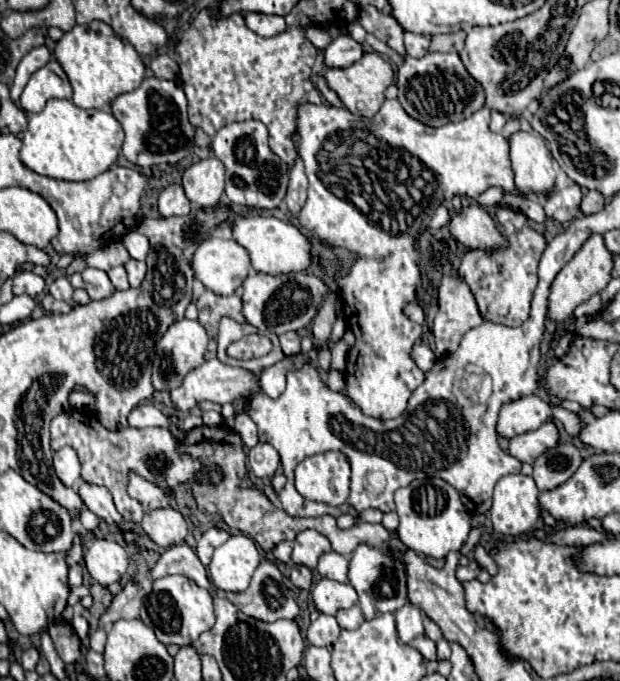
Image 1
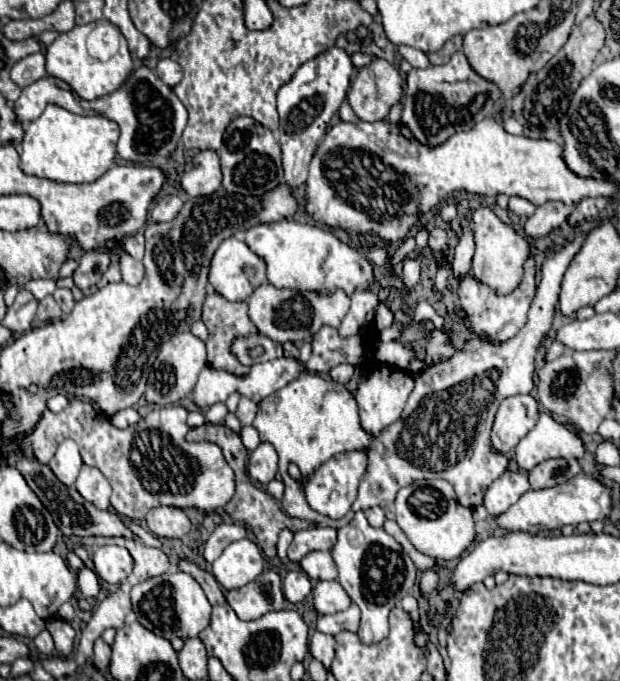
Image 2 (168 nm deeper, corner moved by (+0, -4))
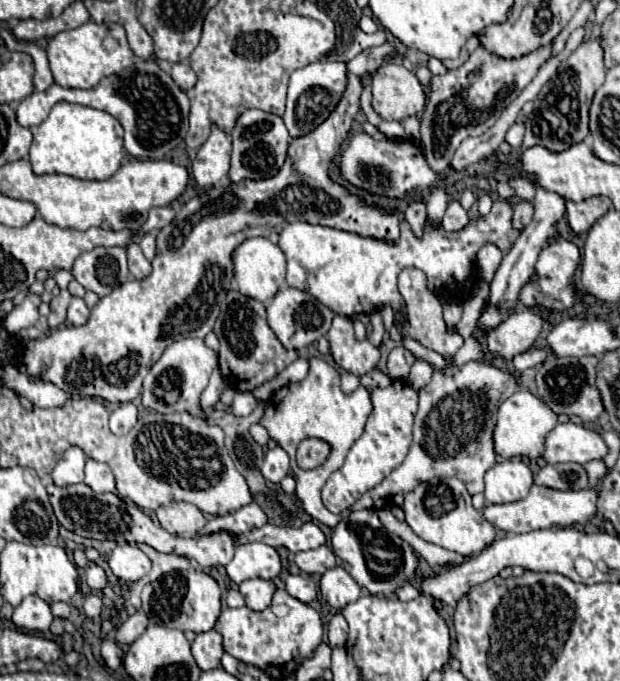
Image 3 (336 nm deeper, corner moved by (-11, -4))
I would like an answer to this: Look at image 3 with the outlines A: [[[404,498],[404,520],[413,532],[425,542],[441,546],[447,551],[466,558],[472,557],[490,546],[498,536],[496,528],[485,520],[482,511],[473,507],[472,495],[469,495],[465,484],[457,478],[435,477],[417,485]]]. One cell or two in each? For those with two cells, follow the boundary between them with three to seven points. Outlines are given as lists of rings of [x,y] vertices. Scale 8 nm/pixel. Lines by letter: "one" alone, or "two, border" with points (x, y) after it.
A: one

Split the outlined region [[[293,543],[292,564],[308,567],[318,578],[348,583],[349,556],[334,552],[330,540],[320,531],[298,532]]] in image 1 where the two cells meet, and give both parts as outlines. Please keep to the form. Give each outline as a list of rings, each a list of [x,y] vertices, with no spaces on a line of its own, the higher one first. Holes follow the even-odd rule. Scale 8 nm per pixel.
[[[313,529],[298,532],[293,543],[292,564],[306,566],[313,572],[320,555],[332,549],[330,540]]]
[[[332,548],[329,552],[320,555],[314,574],[318,578],[328,578],[335,582],[348,583],[348,562],[349,556],[337,554]]]

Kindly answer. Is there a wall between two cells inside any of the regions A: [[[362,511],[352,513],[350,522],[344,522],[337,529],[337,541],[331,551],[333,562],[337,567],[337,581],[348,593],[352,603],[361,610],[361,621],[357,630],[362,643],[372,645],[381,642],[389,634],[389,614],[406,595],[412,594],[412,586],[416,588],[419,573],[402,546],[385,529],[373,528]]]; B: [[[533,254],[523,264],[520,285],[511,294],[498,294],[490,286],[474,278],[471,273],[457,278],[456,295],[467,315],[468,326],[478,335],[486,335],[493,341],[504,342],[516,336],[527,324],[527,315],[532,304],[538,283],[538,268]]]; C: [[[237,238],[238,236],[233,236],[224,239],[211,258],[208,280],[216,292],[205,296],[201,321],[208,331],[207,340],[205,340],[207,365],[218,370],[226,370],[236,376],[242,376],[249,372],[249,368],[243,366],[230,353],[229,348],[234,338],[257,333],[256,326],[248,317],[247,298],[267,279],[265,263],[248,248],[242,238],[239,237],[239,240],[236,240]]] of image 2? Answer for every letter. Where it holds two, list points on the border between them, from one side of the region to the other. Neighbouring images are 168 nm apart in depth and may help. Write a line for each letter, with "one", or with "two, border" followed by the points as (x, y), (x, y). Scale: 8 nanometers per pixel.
A: one
B: one
C: two, border (216, 293), (230, 301), (246, 301)

